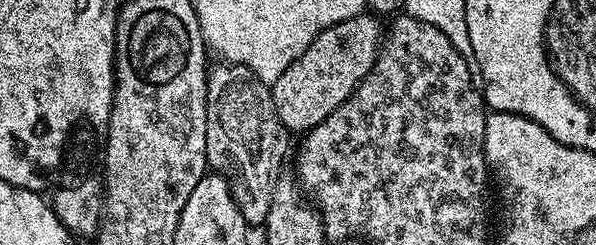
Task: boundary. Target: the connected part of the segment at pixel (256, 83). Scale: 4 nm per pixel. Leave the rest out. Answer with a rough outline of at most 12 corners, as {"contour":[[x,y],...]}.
{"contour":[[243,64],[206,77],[206,162],[265,225],[291,133]]}

